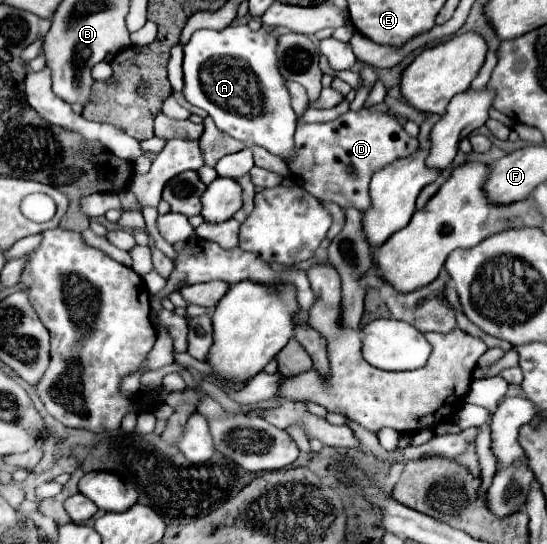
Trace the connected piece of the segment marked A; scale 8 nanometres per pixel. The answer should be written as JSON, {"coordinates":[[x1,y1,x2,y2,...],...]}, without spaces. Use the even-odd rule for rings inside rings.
{"coordinates":[[230,24,224,30,196,30,184,46,182,94,190,104,206,110,222,132,288,160,294,156,292,138,298,116,290,106,274,48,274,36,262,28,252,32,246,24]]}

